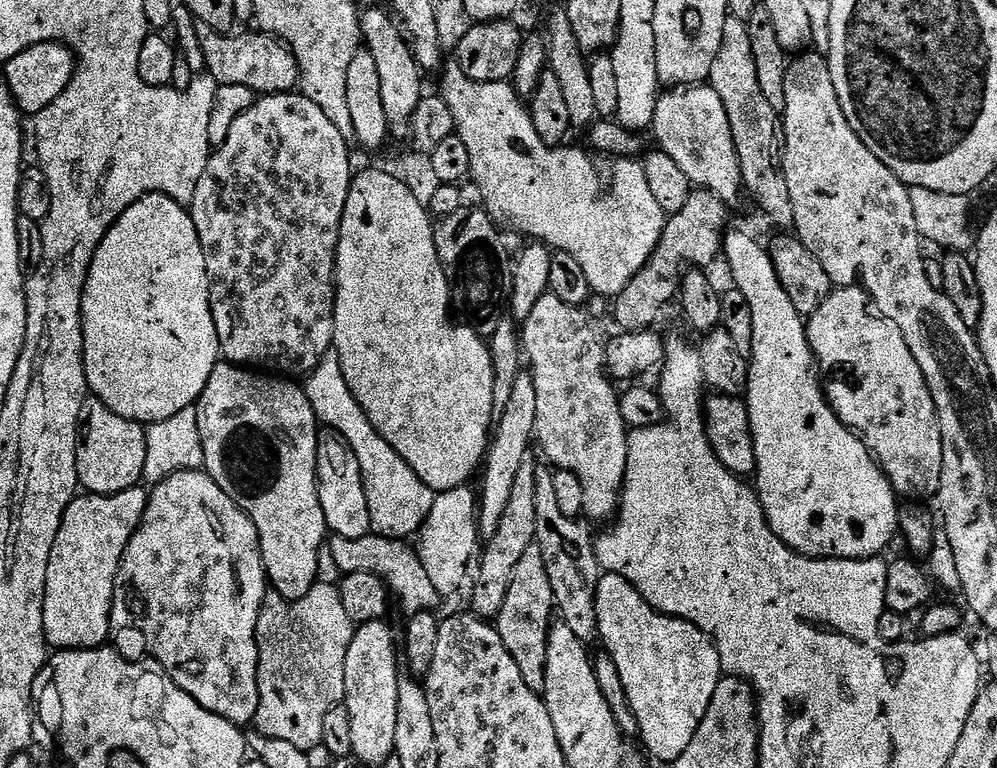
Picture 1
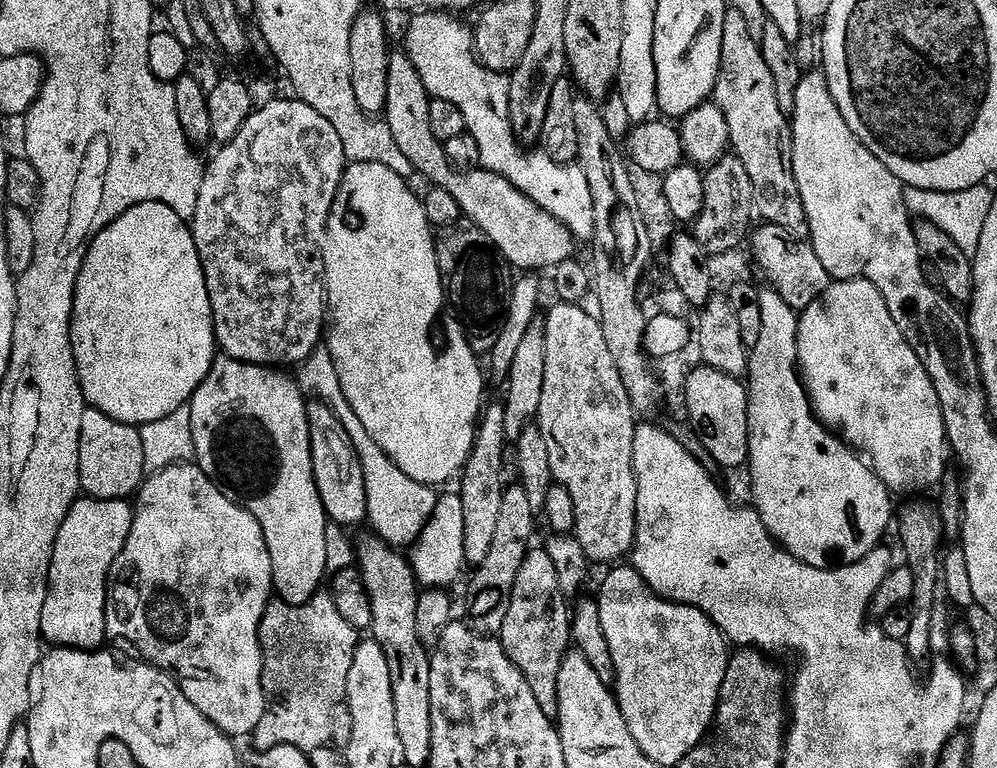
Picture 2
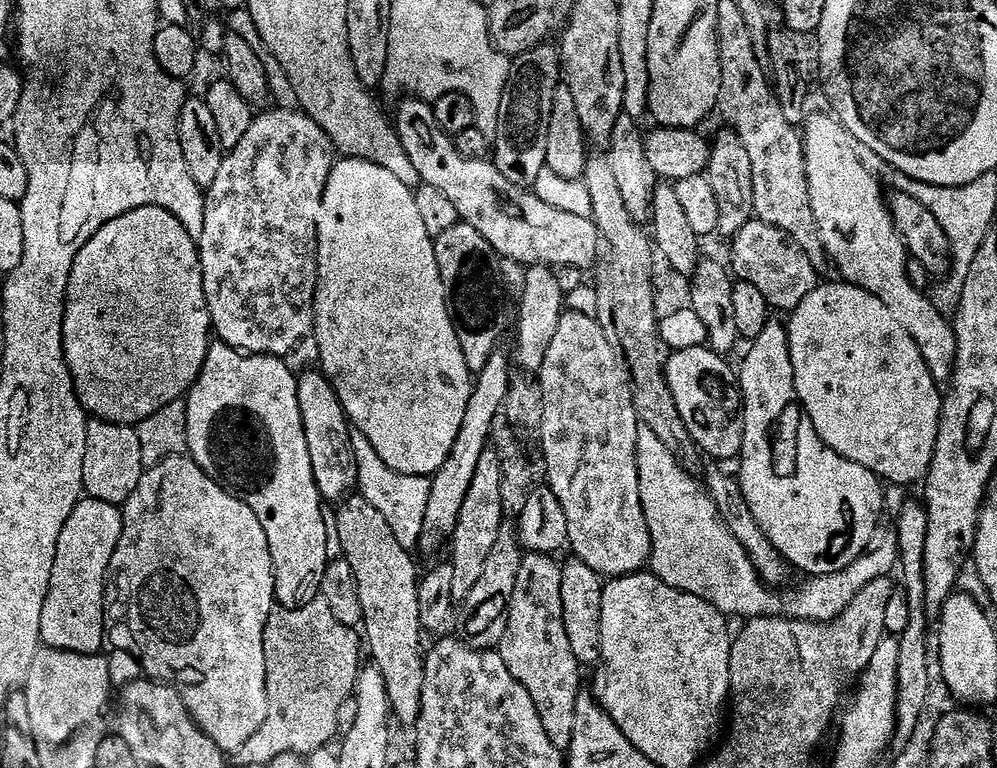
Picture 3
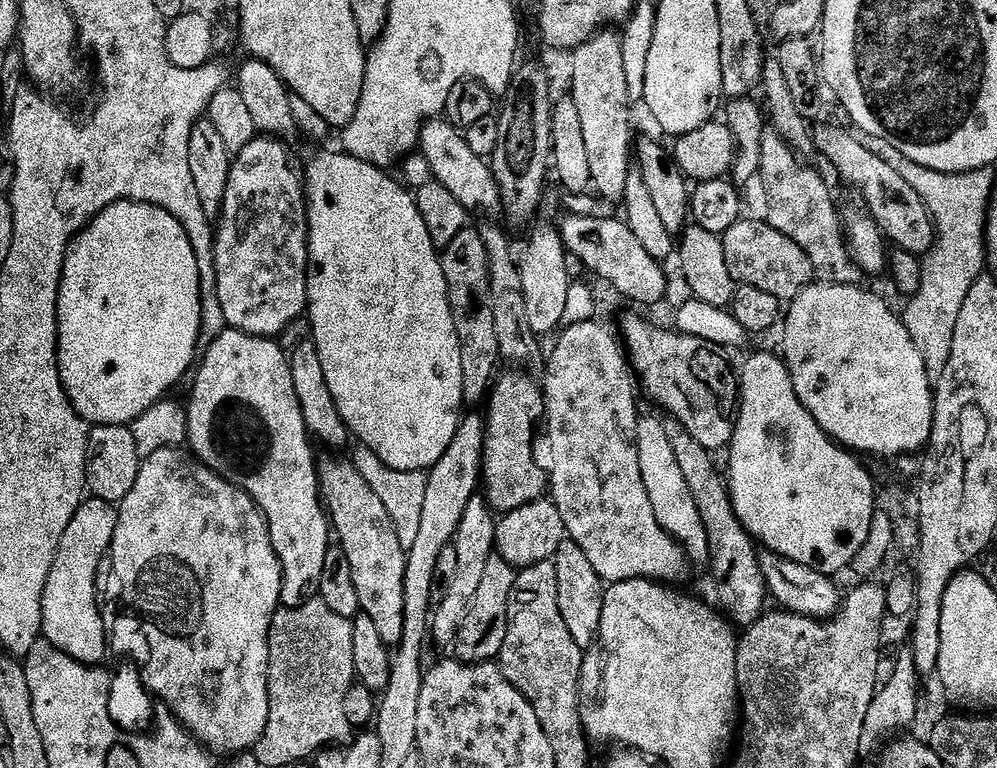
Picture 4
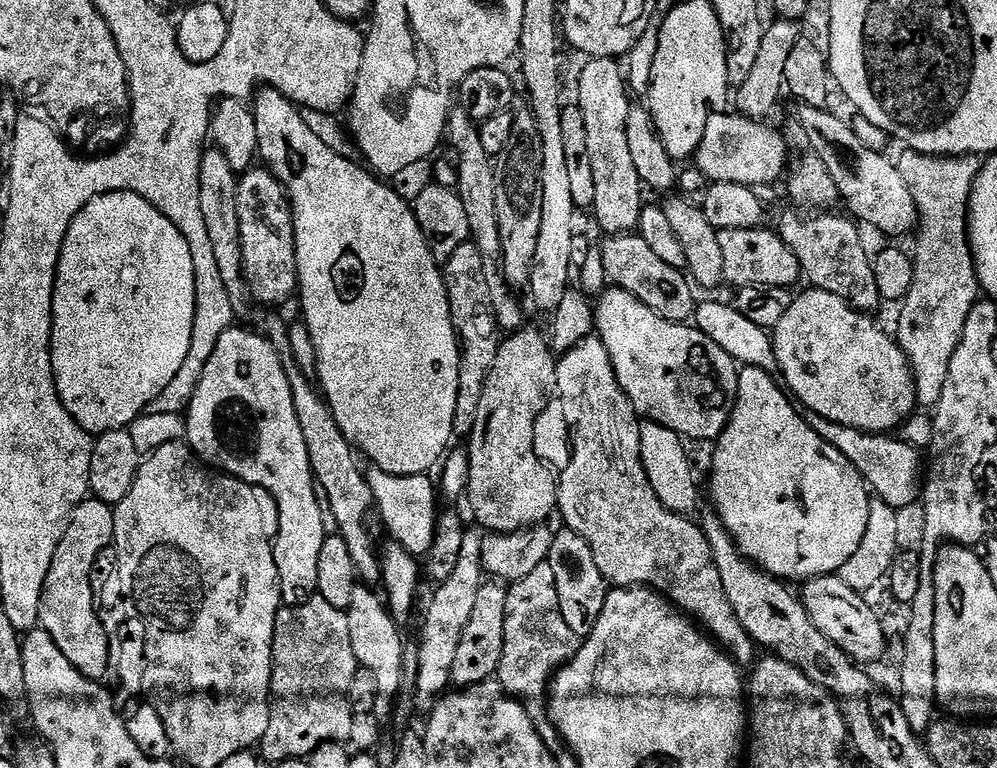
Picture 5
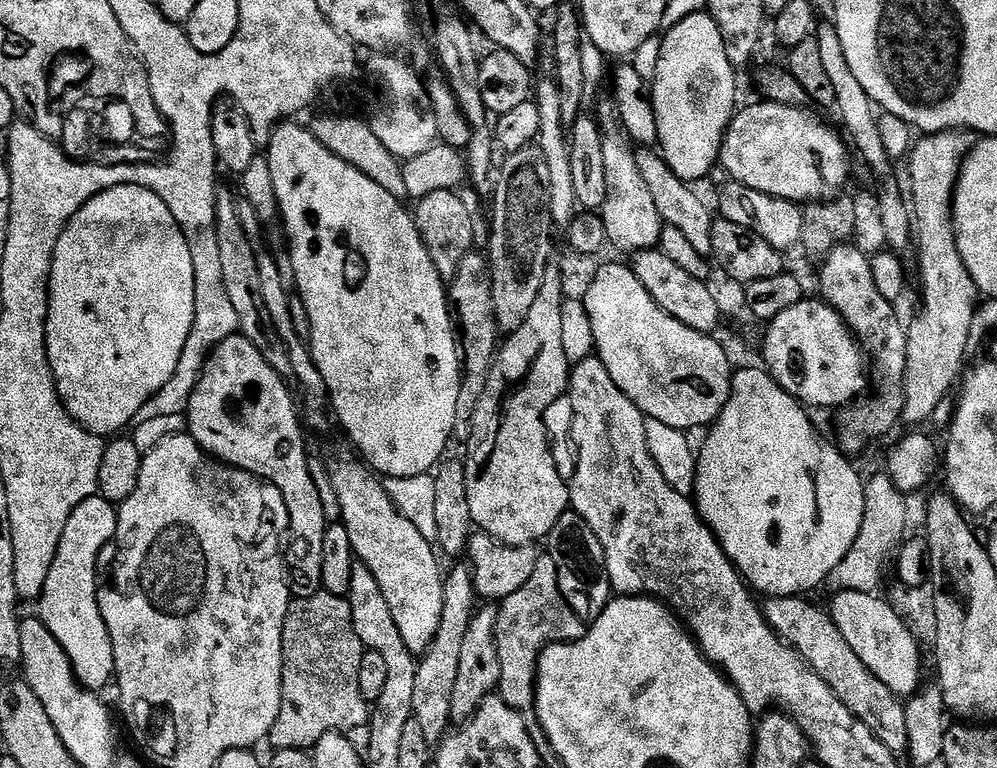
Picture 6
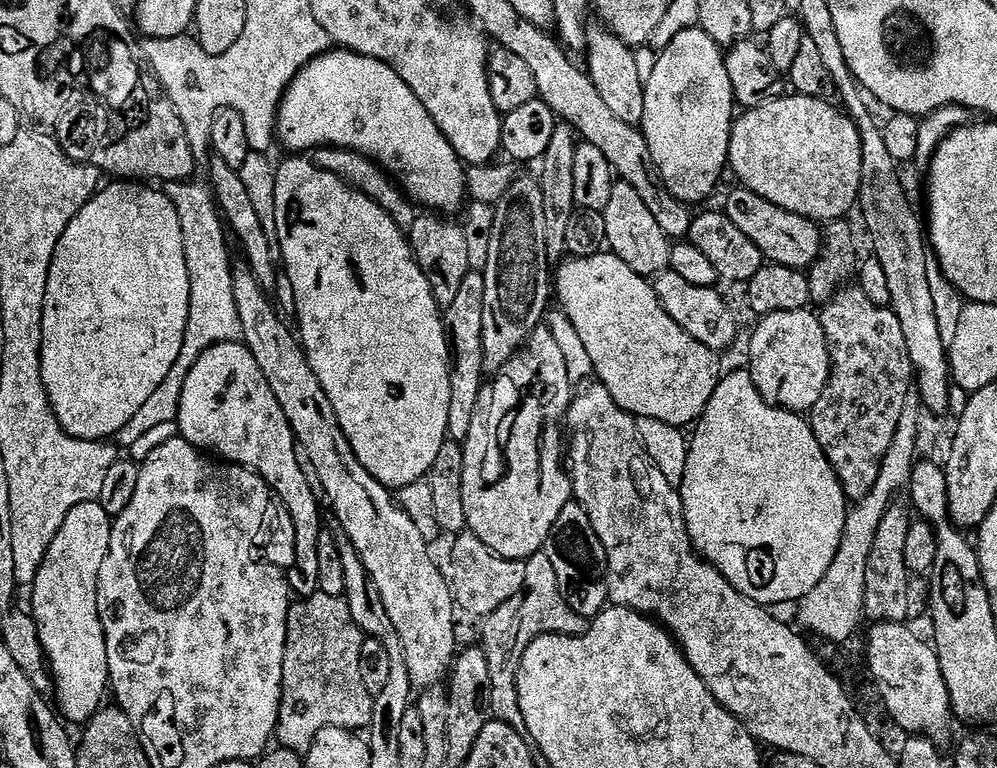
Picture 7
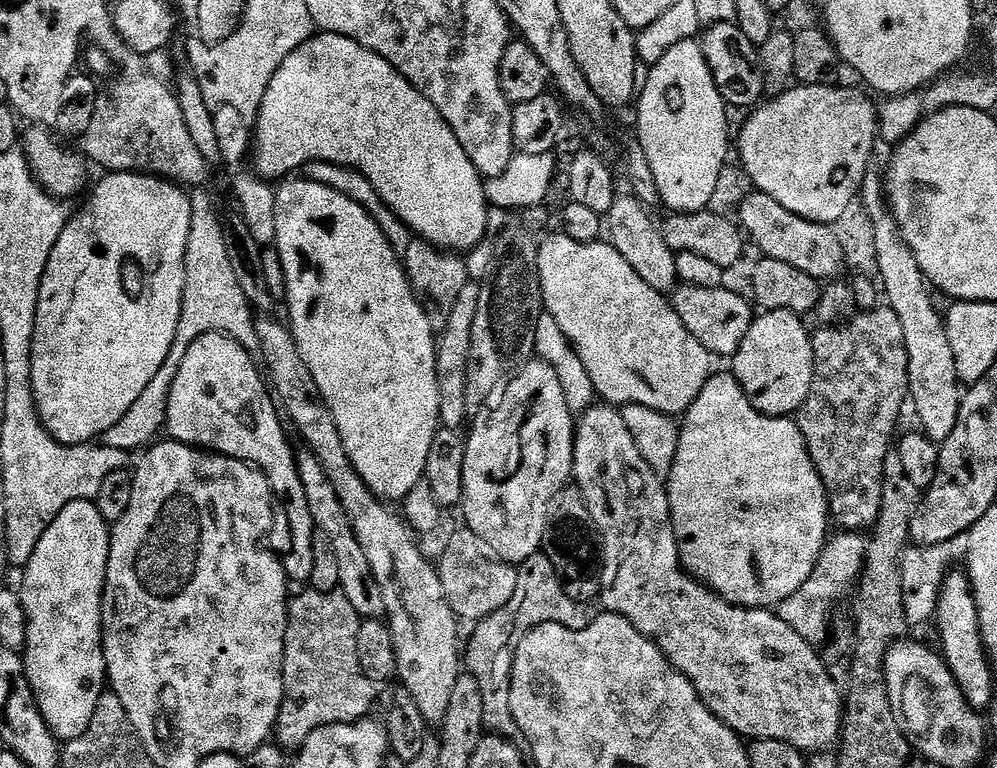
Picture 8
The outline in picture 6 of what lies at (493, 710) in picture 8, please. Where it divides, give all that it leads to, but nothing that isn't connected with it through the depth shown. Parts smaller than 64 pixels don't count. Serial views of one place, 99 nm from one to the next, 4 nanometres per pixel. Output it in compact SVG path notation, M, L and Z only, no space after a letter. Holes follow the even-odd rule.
M541 554L534 566L534 574L530 574L526 586L522 586L522 590L510 594L510 598L503 600L496 614L496 646L498 648L498 666L500 667L498 695L506 702L506 706L510 706L510 710L519 714L522 722L526 722L530 726L536 724L534 679L536 663L540 660L541 654L551 644L571 644L574 640L581 640L585 631L585 621L576 617L562 598L558 586L558 570L554 570L554 562L547 554Z

